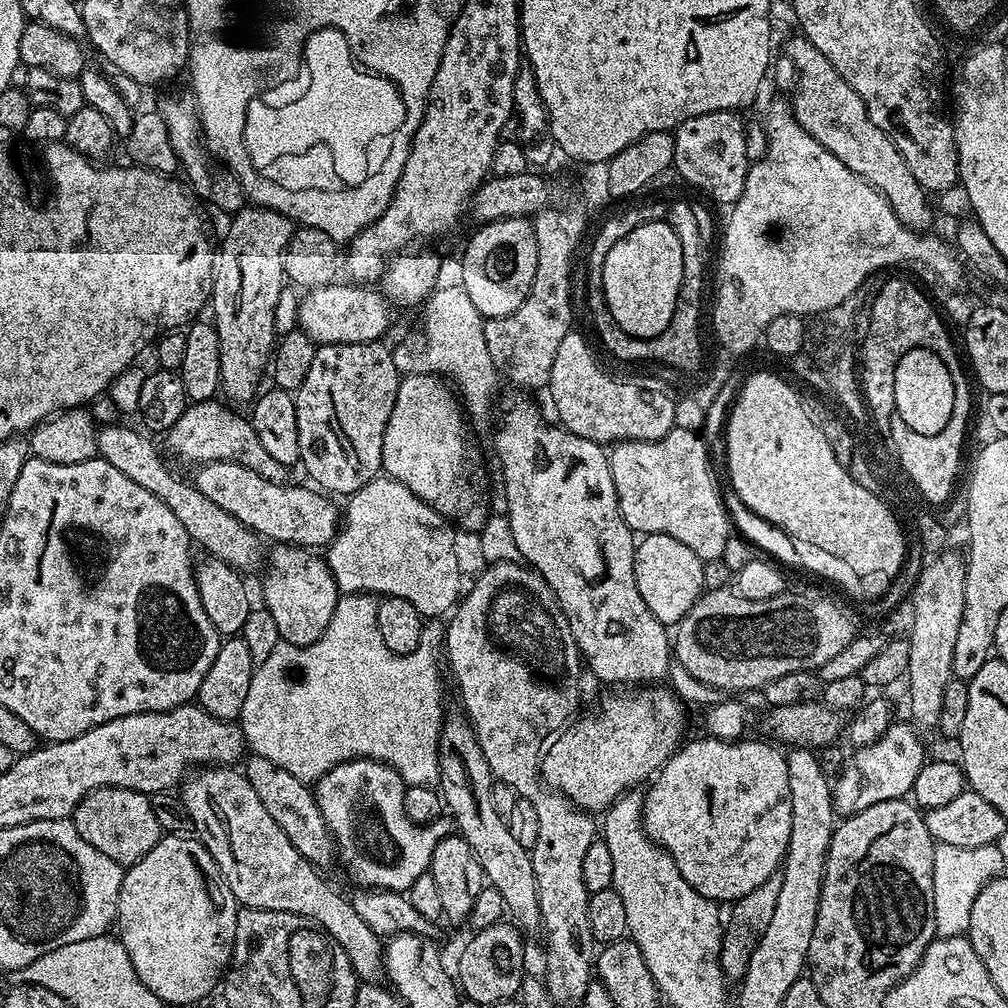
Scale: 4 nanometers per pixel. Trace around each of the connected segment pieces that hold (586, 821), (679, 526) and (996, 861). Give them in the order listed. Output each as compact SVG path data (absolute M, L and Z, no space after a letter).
M520 562L488 564L484 569L485 572L473 582L472 589L468 588L463 593L451 613L452 621L446 624L442 645L446 653L446 668L456 679L459 707L478 738L478 746L486 756L493 777L499 783L501 780L509 784L536 807L536 841L530 844L530 855L532 873L538 886L540 923L543 931L548 931L544 936L548 943L548 957L544 960L548 973L543 973L542 979L557 1005L575 1005L594 980L594 941L590 934L590 921L586 919L590 894L586 882L582 882L582 858L586 858L586 850L590 850L598 824L591 820L592 816L587 811L576 807L567 797L542 786L540 740L547 741L577 715L582 657L574 642L574 634L570 634L566 614L550 586L538 573Z
M677 426L671 428L660 440L625 440L617 443L610 452L610 463L612 466L612 477L614 478L614 490L618 494L618 506L622 518L627 522L628 527L636 534L666 534L670 538L678 538L678 542L682 542L682 546L690 546L690 550L694 550L694 554L698 554L698 558L705 560L721 559L726 542L734 535L734 527L729 519L728 512L724 506L724 498L722 495L721 485L716 485L718 479L717 473L714 471L714 466L708 457L708 447L704 445L703 435L691 432L688 428Z
M937 844L934 850L934 918L936 935L963 936L970 926L970 910L974 910L974 898L986 886L986 882L1005 871L1001 851L995 844L986 846L946 846Z

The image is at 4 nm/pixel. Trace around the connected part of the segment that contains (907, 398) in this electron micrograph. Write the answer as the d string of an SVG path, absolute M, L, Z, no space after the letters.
M924 347L903 354L895 371L894 402L899 423L910 426L910 430L923 436L938 434L946 426L956 405L954 382L943 360Z

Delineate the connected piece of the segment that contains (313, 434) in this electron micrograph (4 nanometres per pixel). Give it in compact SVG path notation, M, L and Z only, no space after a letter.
M371 340L368 344L322 344L317 347L309 373L305 376L299 389L294 393L296 409L298 410L298 446L300 447L300 464L308 471L313 485L319 486L325 493L335 494L337 497L348 498L353 492L362 490L367 483L379 477L382 472L382 438L386 434L386 422L390 422L390 410L394 410L394 398L398 398L398 386L402 375L398 367L394 366L392 348L384 345L380 340Z

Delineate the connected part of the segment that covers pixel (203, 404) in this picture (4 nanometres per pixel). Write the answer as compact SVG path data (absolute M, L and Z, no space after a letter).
M216 398L189 403L182 418L178 418L178 422L174 422L172 429L166 433L169 450L180 456L182 463L192 464L191 466L232 460L235 464L246 466L246 470L254 470L254 474L270 482L285 483L289 479L289 465L277 462L273 456L266 454L247 415L235 416L231 412L233 409L226 407L225 403Z

